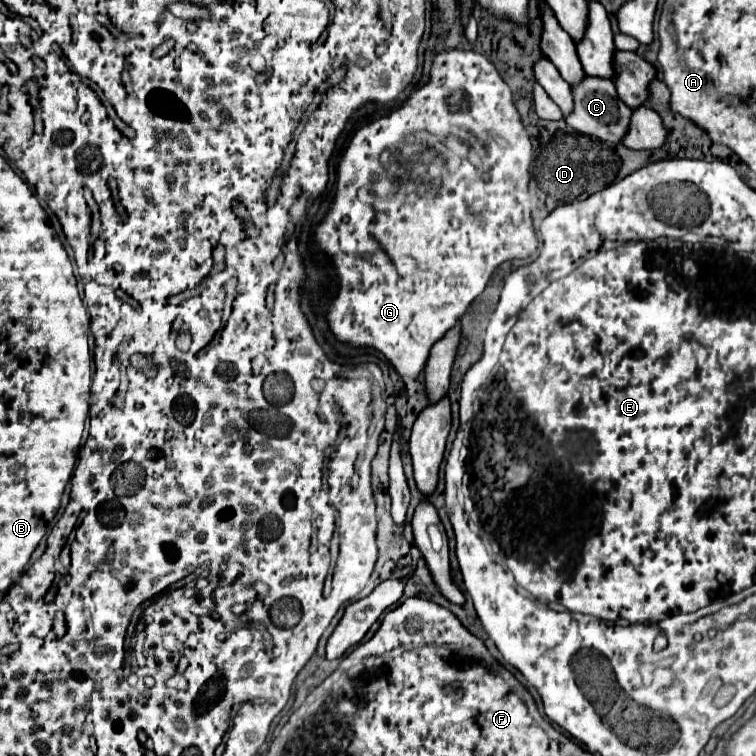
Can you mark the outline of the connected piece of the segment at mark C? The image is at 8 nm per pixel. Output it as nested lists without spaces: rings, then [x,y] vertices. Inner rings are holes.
[[[584,74],[584,80],[580,80],[580,84],[572,84],[572,98],[574,108],[568,116],[564,116],[564,122],[570,128],[574,128],[580,134],[602,138],[610,144],[620,144],[620,138],[628,130],[630,108],[618,98],[612,80],[600,80],[600,76]]]

